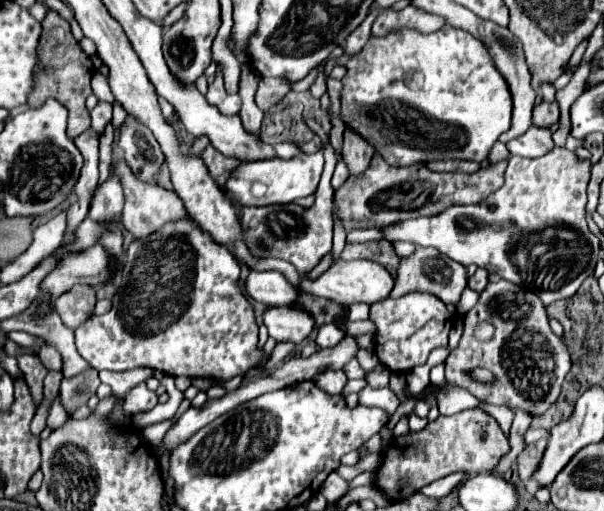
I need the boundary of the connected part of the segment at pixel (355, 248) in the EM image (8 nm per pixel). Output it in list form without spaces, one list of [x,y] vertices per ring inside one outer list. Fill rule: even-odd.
[[[378,240],[378,242],[366,242],[366,244],[346,244],[342,260],[356,260],[356,258],[366,258],[382,264],[392,276],[396,276],[396,268],[400,258],[394,254],[392,244],[388,240]]]

